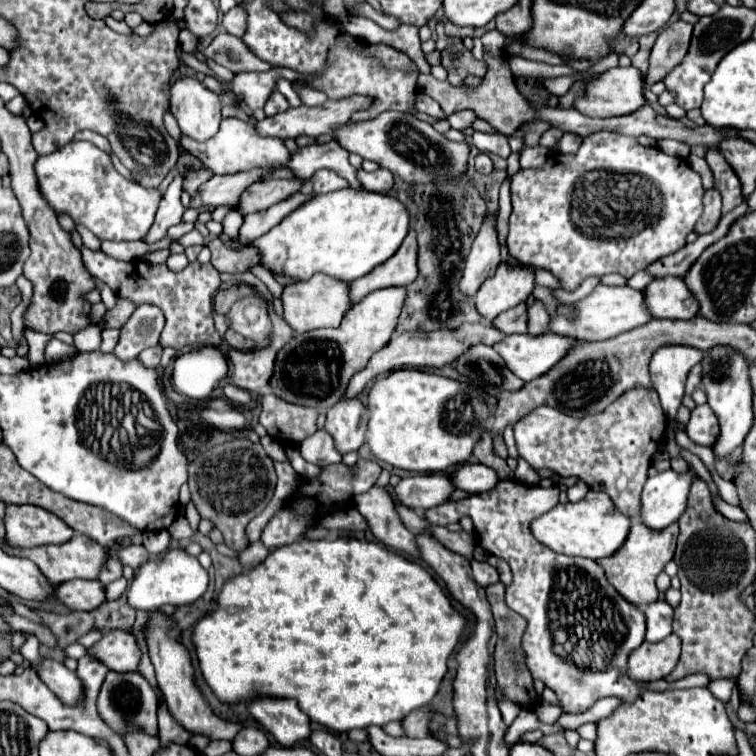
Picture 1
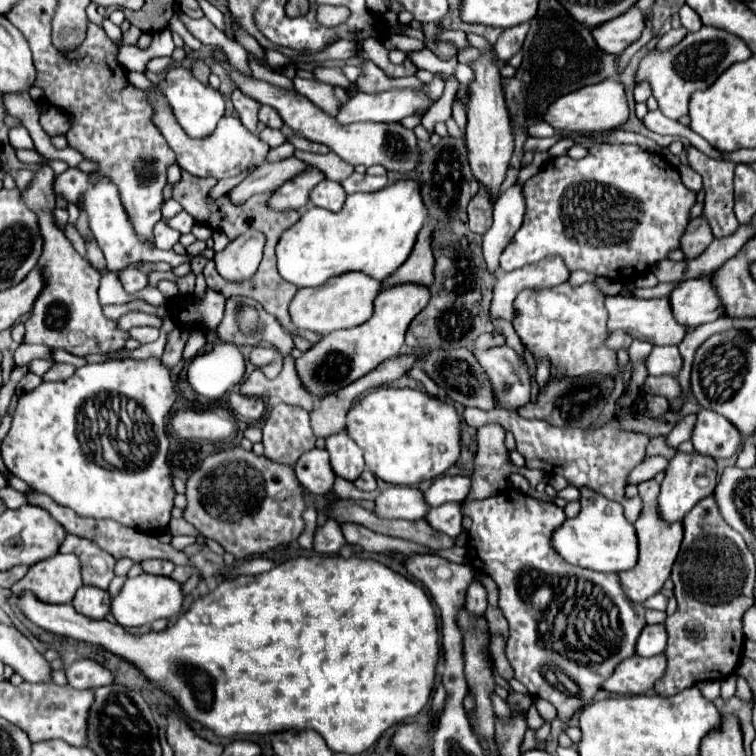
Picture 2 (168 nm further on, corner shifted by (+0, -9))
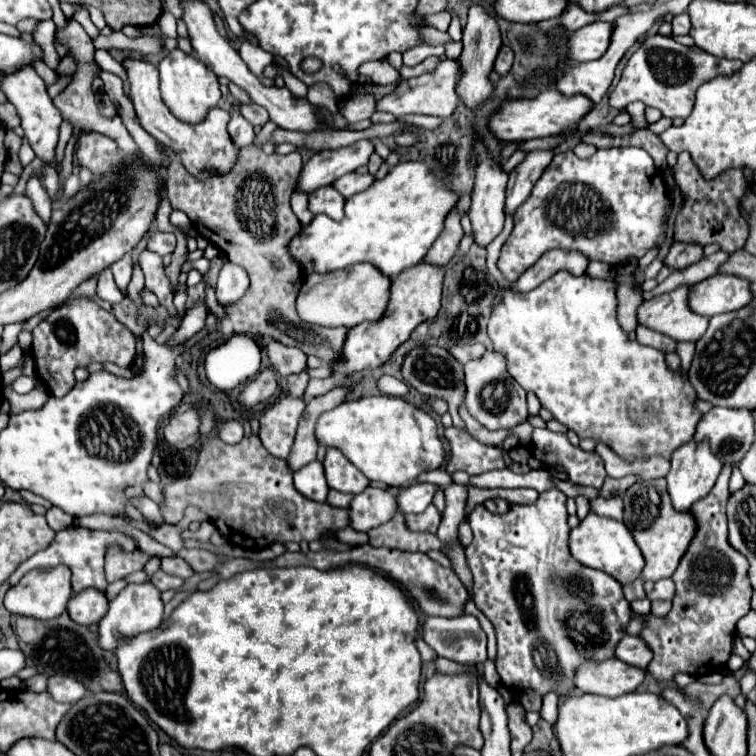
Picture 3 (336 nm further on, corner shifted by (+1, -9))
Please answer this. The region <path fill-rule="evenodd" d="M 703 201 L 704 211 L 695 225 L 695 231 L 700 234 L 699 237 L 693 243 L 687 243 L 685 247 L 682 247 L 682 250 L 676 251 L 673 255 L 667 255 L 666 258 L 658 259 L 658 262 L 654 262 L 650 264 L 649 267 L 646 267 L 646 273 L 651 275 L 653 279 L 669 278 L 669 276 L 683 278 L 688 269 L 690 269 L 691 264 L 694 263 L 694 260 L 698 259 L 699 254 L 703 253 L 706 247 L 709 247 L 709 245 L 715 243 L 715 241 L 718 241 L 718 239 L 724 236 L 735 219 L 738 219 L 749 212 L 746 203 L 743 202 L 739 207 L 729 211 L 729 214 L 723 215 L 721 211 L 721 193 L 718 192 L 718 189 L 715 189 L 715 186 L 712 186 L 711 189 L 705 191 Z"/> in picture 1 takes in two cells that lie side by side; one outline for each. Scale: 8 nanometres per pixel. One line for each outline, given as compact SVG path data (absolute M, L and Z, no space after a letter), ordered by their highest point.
M715 186L705 191L704 194L704 211L700 219L695 225L695 231L699 234L711 233L723 217L721 206L722 198L721 193Z
M741 203L739 207L734 208L734 210L729 211L729 214L720 218L720 222L714 228L714 231L700 234L696 241L687 243L685 247L682 247L682 250L676 251L673 255L667 255L666 258L658 259L658 262L646 267L646 273L651 275L653 279L669 278L669 276L683 278L694 260L698 259L699 254L703 253L706 247L724 236L735 219L746 215L748 212L749 209L746 203Z

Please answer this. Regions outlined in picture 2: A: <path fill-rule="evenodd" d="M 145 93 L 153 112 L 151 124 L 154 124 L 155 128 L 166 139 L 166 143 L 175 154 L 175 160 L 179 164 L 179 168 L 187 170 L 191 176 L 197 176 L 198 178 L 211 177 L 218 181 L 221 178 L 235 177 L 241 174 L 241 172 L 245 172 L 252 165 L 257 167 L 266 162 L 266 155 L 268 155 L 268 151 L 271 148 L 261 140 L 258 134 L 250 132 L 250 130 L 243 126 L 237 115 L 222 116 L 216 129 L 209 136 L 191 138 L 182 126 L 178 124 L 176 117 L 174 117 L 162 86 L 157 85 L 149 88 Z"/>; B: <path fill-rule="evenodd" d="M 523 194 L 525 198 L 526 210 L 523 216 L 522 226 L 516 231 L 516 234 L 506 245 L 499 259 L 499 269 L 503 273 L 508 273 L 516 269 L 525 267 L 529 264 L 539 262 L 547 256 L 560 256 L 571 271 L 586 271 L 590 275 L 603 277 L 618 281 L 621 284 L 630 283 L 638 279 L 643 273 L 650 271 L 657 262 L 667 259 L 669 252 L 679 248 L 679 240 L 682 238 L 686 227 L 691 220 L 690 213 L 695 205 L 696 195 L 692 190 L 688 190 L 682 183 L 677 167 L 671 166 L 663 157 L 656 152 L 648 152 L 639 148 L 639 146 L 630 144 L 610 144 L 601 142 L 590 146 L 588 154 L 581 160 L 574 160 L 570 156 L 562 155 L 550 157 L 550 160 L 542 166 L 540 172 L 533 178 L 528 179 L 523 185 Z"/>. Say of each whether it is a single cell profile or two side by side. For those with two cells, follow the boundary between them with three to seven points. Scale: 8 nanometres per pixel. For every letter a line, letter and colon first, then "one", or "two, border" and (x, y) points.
A: one
B: one

